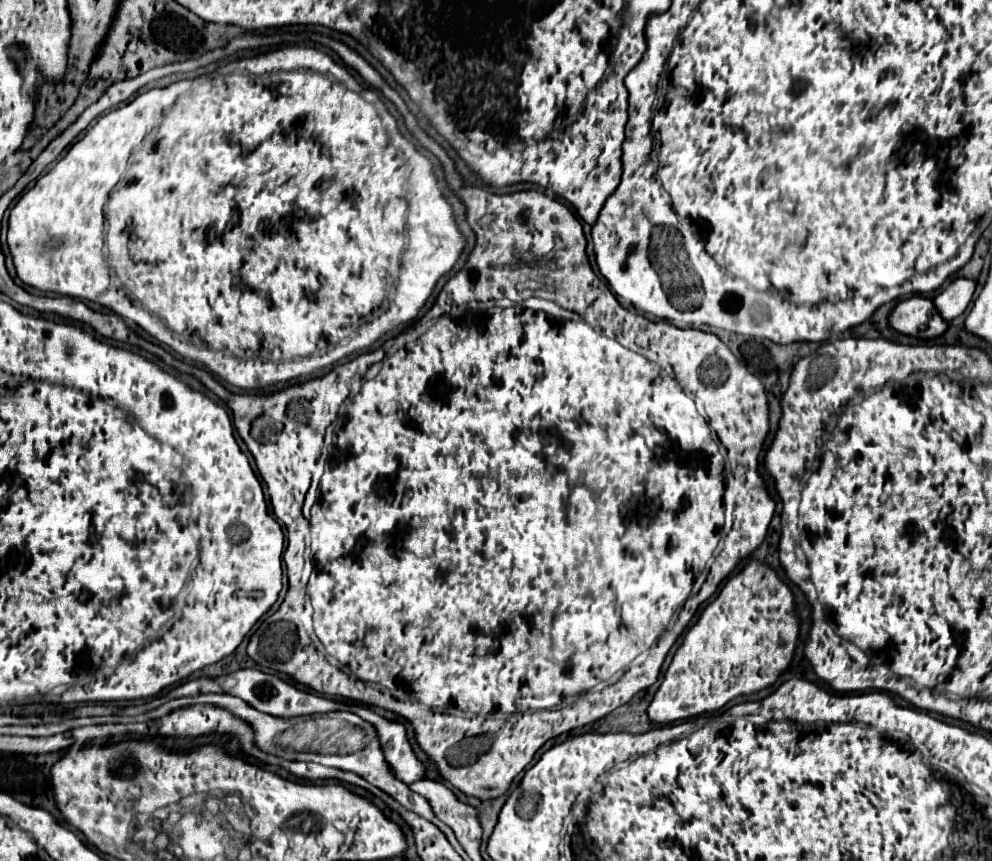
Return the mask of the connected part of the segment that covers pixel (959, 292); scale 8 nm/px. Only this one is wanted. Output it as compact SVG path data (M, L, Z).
M957 277L957 279L953 279L953 281L933 299L933 303L937 305L939 313L941 313L947 321L951 321L951 319L959 317L959 315L967 309L969 301L971 301L971 297L973 297L973 291L975 291L975 281L973 281L973 279Z

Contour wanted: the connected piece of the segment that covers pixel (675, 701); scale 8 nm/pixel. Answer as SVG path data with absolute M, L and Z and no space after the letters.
M749 561L737 575L729 577L717 597L703 609L699 621L687 631L681 647L673 655L669 669L665 671L663 683L659 685L647 713L655 723L673 723L703 713L721 709L727 701L761 691L777 681L793 659L793 651L799 639L799 619L795 615L793 593L777 577L773 569L757 561Z

